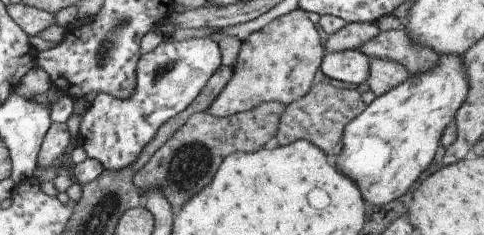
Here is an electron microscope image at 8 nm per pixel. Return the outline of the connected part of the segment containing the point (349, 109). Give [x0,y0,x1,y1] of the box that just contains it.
[275,83,364,160]

